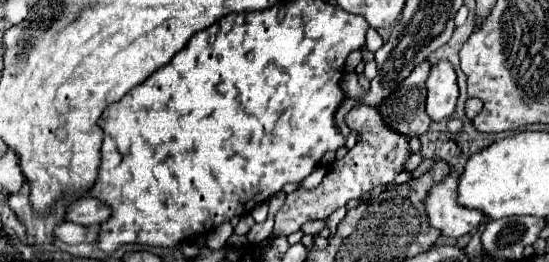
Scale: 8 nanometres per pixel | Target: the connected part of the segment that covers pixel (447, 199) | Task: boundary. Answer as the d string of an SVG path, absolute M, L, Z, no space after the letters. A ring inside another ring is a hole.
M454 174L434 184L424 198L424 208L430 218L430 224L438 228L444 236L452 238L472 232L484 218L482 212L460 206L456 198L458 198L458 176Z

